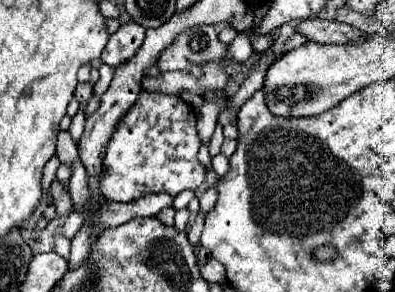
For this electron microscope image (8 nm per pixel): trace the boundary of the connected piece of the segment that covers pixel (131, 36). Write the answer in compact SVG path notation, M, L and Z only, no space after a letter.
M128 22L128 24L120 26L110 36L106 48L102 50L102 56L100 56L102 62L112 68L126 62L130 56L134 56L134 52L138 52L144 36L146 36L146 28L138 26L136 22Z

